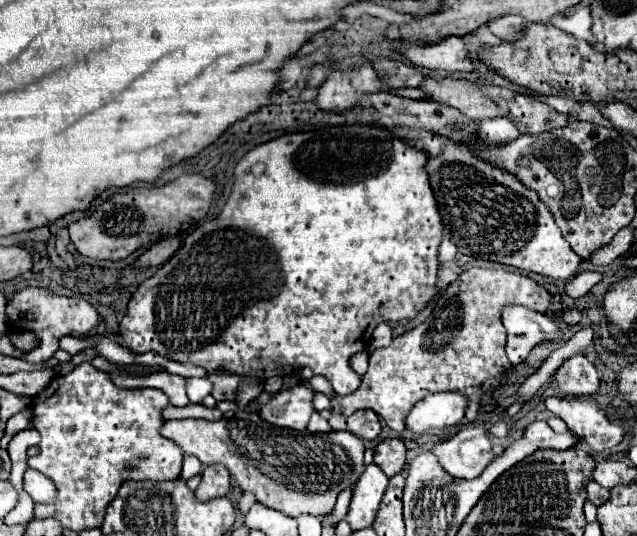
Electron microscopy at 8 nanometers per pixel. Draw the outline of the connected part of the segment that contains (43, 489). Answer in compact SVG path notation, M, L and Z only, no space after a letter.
M27 469L25 475L23 475L23 485L25 485L25 491L33 497L35 503L51 503L51 499L55 497L55 487L39 471Z

